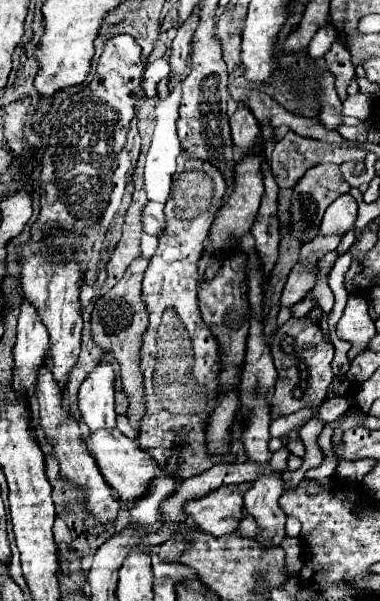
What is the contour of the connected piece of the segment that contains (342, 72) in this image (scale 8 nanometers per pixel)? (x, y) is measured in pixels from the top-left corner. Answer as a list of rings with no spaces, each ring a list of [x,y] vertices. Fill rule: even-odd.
[[[335,41],[329,49],[329,53],[325,55],[325,61],[327,61],[327,69],[337,77],[335,89],[343,101],[347,97],[347,85],[355,77],[355,65],[351,61],[351,53],[347,51],[347,47],[341,41]]]

